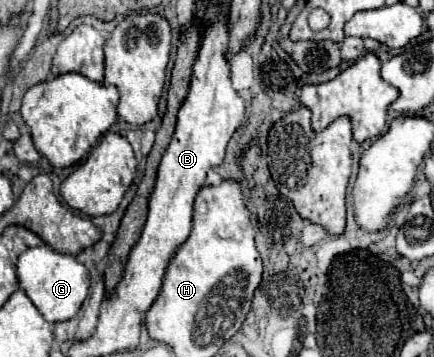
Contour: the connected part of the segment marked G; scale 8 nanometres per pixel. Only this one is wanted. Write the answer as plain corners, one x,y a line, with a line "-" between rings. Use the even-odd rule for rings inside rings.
40,245
26,249
18,257
18,285
42,313
42,317
50,323
60,323
76,317
78,309
82,307
88,287
90,287
90,273
88,269
76,261
74,255
64,255
54,251
50,245

